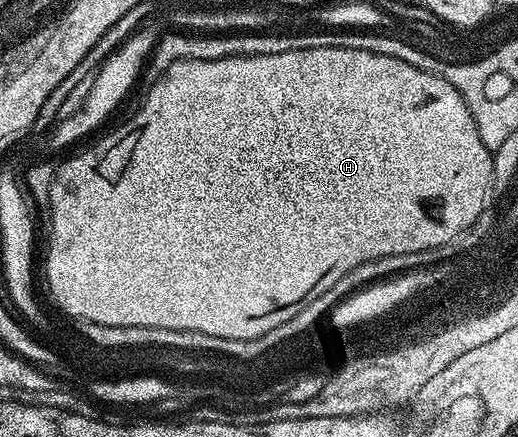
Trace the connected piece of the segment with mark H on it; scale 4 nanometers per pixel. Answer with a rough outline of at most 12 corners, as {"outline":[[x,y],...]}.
{"outline":[[183,60],[56,167],[73,320],[251,340],[482,214],[447,80]]}

